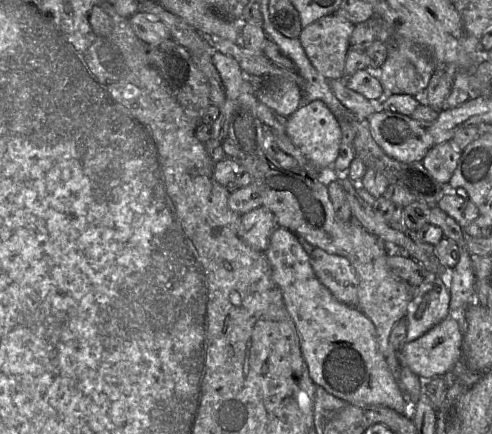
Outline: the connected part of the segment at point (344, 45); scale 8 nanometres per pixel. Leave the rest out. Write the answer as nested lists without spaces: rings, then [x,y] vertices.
[[[332,14],[302,29],[299,40],[313,67],[325,78],[344,79],[350,38],[355,25]]]

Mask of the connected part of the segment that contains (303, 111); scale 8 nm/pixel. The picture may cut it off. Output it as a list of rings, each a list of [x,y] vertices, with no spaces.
[[[314,100],[298,108],[287,120],[286,134],[315,167],[333,167],[340,150],[342,130],[338,119],[323,101]]]

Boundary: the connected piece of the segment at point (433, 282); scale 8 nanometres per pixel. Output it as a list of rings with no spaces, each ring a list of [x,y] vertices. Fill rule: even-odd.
[[[427,273],[423,282],[414,289],[407,306],[406,343],[428,332],[449,315],[450,291],[446,276]]]

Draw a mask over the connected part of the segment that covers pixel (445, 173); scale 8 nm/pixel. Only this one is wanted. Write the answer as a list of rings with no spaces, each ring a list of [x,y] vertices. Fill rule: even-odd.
[[[450,140],[433,145],[421,162],[431,177],[442,185],[450,182],[460,156],[461,151]]]

